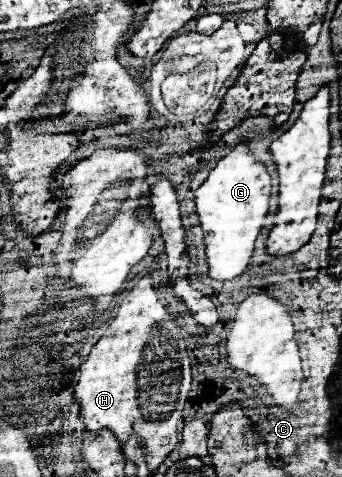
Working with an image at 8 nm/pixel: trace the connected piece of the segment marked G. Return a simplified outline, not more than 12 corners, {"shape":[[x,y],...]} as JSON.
{"shape":[[236,145],[196,189],[208,275],[234,279],[268,215],[270,175]]}

